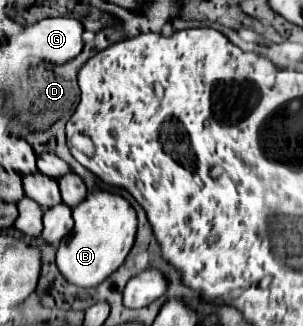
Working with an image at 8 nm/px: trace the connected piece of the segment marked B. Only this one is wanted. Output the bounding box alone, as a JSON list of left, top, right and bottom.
[56,191,136,289]

